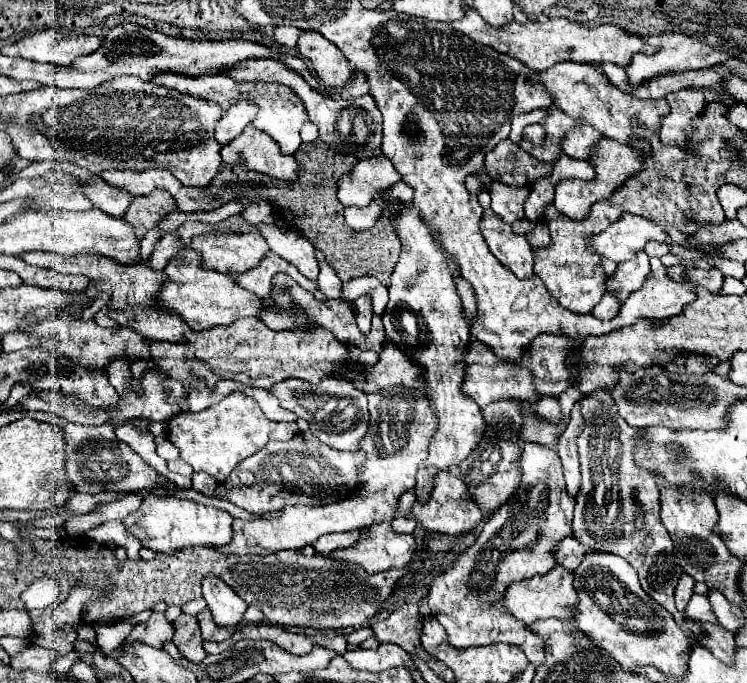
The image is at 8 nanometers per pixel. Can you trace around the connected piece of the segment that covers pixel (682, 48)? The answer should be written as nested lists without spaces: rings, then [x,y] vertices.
[[[663,32],[657,36],[649,36],[647,38],[649,44],[657,46],[657,54],[653,56],[645,56],[645,54],[637,54],[631,60],[631,66],[627,68],[627,76],[631,80],[631,84],[641,84],[647,78],[665,74],[665,72],[679,72],[679,70],[697,70],[697,68],[711,68],[715,64],[727,62],[731,56],[727,52],[719,52],[709,48],[709,44],[695,40],[687,34],[677,34],[677,32]]]

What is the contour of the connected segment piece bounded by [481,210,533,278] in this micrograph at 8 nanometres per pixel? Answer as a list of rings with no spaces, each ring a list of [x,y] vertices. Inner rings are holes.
[[[485,210],[481,218],[481,234],[495,258],[517,278],[533,276],[533,250],[525,236],[515,234],[493,210]]]

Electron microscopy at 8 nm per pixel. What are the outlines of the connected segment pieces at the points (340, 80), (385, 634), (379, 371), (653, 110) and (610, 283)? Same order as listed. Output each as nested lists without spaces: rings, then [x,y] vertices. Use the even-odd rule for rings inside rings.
[[[317,32],[301,34],[297,50],[313,64],[315,74],[327,88],[343,88],[353,76],[353,68],[349,66],[341,50]]]
[[[403,606],[401,610],[393,612],[389,618],[373,622],[371,626],[373,626],[375,638],[379,642],[393,642],[409,654],[415,654],[423,660],[429,658],[421,646],[423,618],[421,618],[417,606]]]
[[[385,342],[385,350],[379,354],[379,362],[371,368],[363,366],[367,376],[365,384],[353,384],[361,392],[379,392],[387,386],[407,386],[407,388],[425,388],[421,374],[425,372],[419,364],[413,364],[395,344]]]
[[[559,62],[549,70],[543,72],[533,72],[529,76],[529,84],[543,84],[545,90],[549,92],[553,104],[563,110],[567,116],[577,118],[583,116],[585,120],[589,120],[589,124],[593,124],[605,138],[613,138],[625,146],[631,146],[635,150],[643,150],[645,154],[649,154],[651,146],[647,142],[639,142],[635,140],[635,136],[631,134],[631,120],[637,118],[639,122],[643,122],[647,128],[657,130],[661,118],[669,112],[669,104],[665,104],[663,98],[659,100],[637,100],[635,96],[629,96],[621,90],[609,84],[609,80],[605,80],[605,76],[593,68],[591,64],[577,64],[577,62]]]
[[[641,250],[633,260],[617,264],[617,270],[613,276],[607,276],[605,286],[607,292],[611,292],[619,304],[623,304],[633,292],[637,292],[645,280],[649,278],[649,258]]]

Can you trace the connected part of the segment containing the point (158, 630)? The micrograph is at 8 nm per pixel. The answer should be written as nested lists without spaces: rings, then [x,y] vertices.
[[[153,612],[147,622],[141,622],[141,624],[137,624],[137,628],[133,628],[133,632],[129,634],[127,642],[141,640],[141,642],[145,642],[149,646],[161,648],[161,644],[165,640],[173,638],[173,632],[175,632],[173,622],[167,620],[165,612]]]

